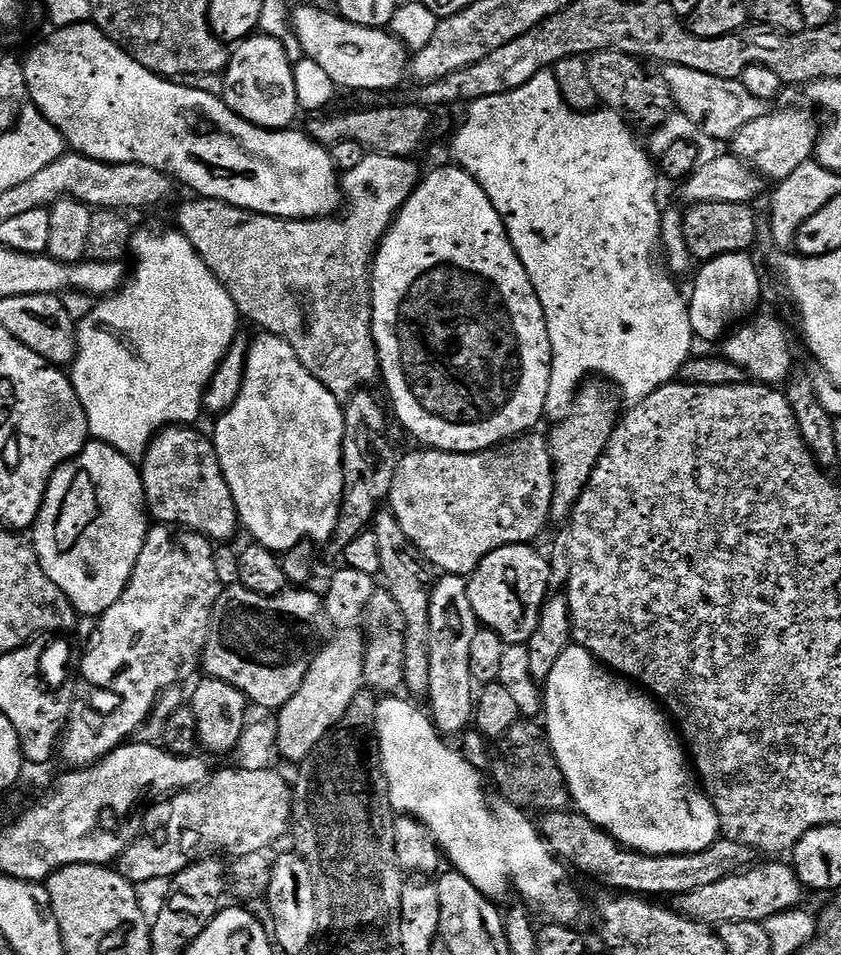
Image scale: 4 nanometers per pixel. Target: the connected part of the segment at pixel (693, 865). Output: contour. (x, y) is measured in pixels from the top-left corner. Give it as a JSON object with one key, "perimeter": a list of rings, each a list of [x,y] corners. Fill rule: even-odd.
{"perimeter":[[[572,810],[546,812],[542,820],[542,835],[559,857],[570,864],[572,862],[582,873],[604,880],[612,888],[610,890],[645,898],[675,898],[690,894],[690,890],[699,890],[701,886],[710,886],[722,878],[744,871],[754,860],[753,848],[727,838],[715,840],[706,850],[651,856],[625,848],[611,834],[603,832],[597,824]]]}

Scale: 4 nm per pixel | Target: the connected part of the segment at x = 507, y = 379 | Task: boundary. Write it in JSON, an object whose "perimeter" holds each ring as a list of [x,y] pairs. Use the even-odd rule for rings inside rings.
{"perimeter":[[[451,166],[452,168],[440,168],[437,172],[432,172],[423,177],[417,184],[412,197],[404,203],[403,208],[396,213],[396,218],[392,222],[392,227],[384,233],[384,239],[380,241],[379,248],[376,249],[375,257],[372,261],[372,337],[376,343],[376,353],[380,359],[380,376],[382,384],[388,387],[388,396],[392,399],[392,408],[396,411],[396,416],[400,419],[400,424],[413,436],[416,440],[421,440],[421,445],[427,446],[432,450],[441,452],[484,452],[488,448],[494,448],[497,444],[503,444],[506,440],[511,440],[514,436],[522,436],[525,432],[533,431],[537,427],[536,423],[540,419],[545,419],[546,413],[546,394],[550,390],[550,370],[552,369],[552,347],[550,346],[550,334],[546,330],[546,318],[542,314],[542,302],[538,302],[538,294],[534,294],[534,282],[530,282],[530,274],[526,274],[526,266],[522,266],[522,262],[518,258],[518,254],[514,250],[514,246],[508,237],[506,226],[502,222],[502,218],[498,214],[498,210],[494,210],[494,206],[490,202],[490,198],[482,190],[482,186],[474,179],[471,174],[464,171],[459,166]]]}

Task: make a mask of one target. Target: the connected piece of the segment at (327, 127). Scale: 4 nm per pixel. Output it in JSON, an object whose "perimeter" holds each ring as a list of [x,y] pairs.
{"perimeter":[[[415,103],[392,104],[389,108],[364,108],[361,112],[340,112],[337,116],[316,114],[306,125],[309,136],[318,144],[331,150],[338,142],[358,142],[369,153],[381,152],[387,156],[415,157],[416,151],[424,144],[424,135],[428,132],[429,109]]]}

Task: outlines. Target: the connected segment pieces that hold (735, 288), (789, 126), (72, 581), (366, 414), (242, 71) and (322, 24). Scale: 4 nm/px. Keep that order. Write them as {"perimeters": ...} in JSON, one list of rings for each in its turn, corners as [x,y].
{"perimeters":[[[[748,252],[722,254],[707,261],[701,267],[704,269],[700,273],[699,271],[695,273],[697,276],[692,284],[692,296],[690,292],[688,300],[688,313],[692,334],[697,341],[716,339],[719,341],[729,329],[739,325],[757,311],[755,308],[760,300],[760,272],[750,257]]],[[[784,108],[781,112],[768,110],[765,111],[762,118],[754,118],[750,122],[746,122],[746,126],[742,126],[742,130],[738,130],[738,134],[732,137],[730,141],[731,151],[740,160],[751,164],[761,176],[769,181],[779,182],[790,178],[790,174],[794,174],[794,170],[798,170],[798,166],[807,164],[813,159],[816,141],[819,140],[822,131],[821,125],[819,123],[816,125],[815,118],[807,112],[809,109],[804,108]]],[[[89,442],[73,460],[67,460],[48,484],[30,540],[42,562],[42,570],[66,594],[68,603],[81,617],[104,615],[126,590],[138,554],[150,531],[150,513],[144,499],[144,478],[141,469],[124,457],[114,446]]],[[[368,390],[353,393],[344,408],[343,502],[338,526],[325,545],[323,561],[324,558],[328,562],[339,561],[343,557],[354,538],[367,531],[378,511],[376,504],[387,499],[393,486],[398,454],[392,448],[388,418],[377,398],[370,393]]],[[[253,34],[235,45],[228,67],[223,73],[224,92],[222,99],[243,120],[260,128],[284,130],[298,115],[294,92],[293,63],[287,56],[280,40],[263,34]]],[[[308,4],[291,9],[291,31],[300,43],[303,55],[322,66],[337,89],[384,92],[387,88],[398,87],[404,76],[406,78],[406,69],[410,64],[410,52],[406,45],[391,31],[358,26],[332,12],[311,8]]]]}

